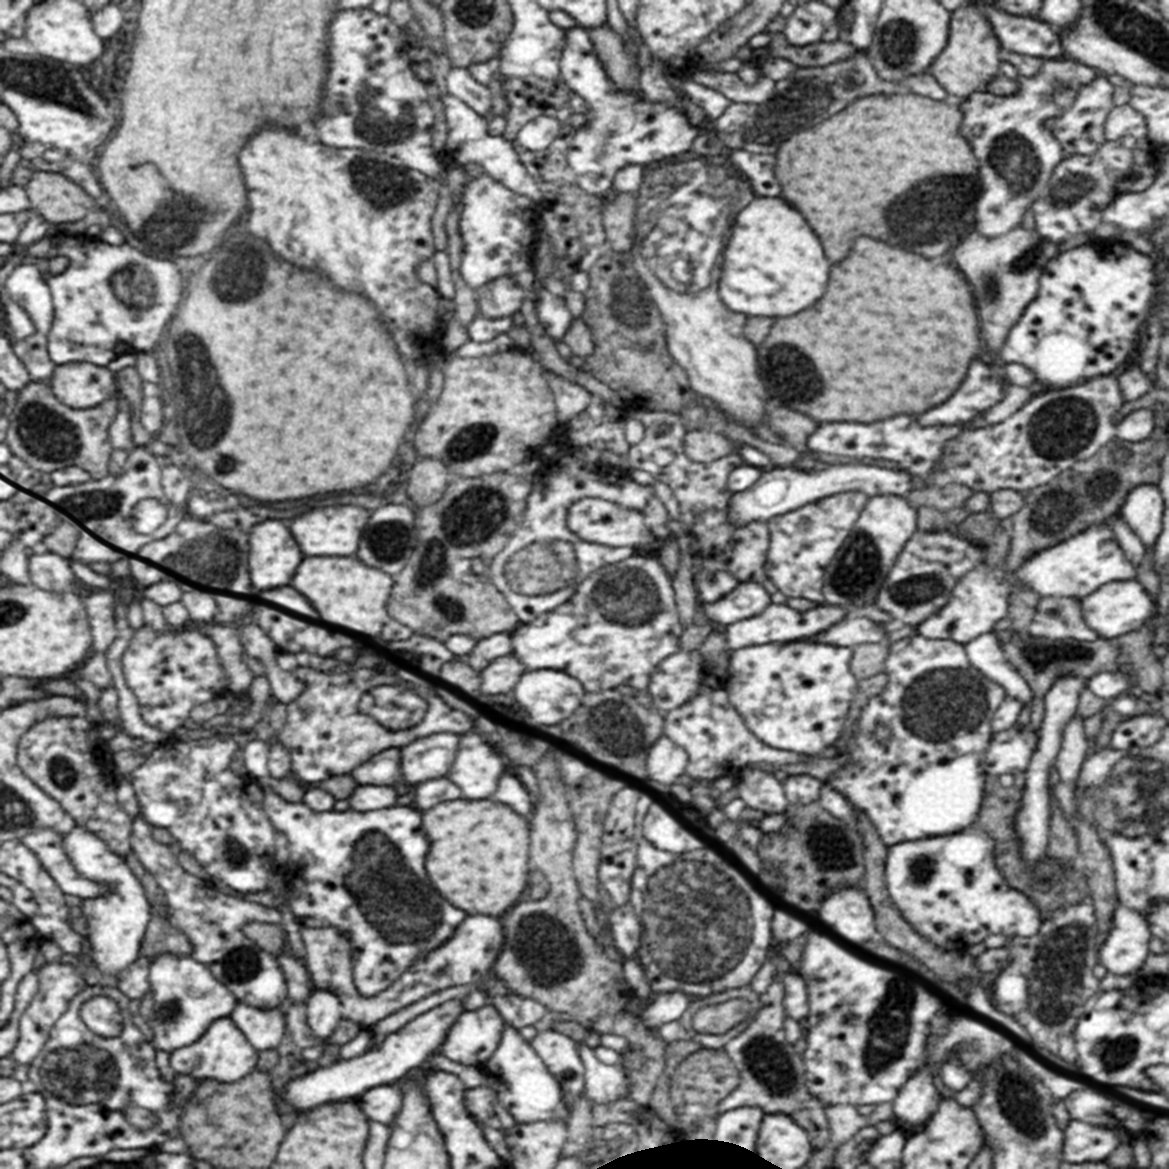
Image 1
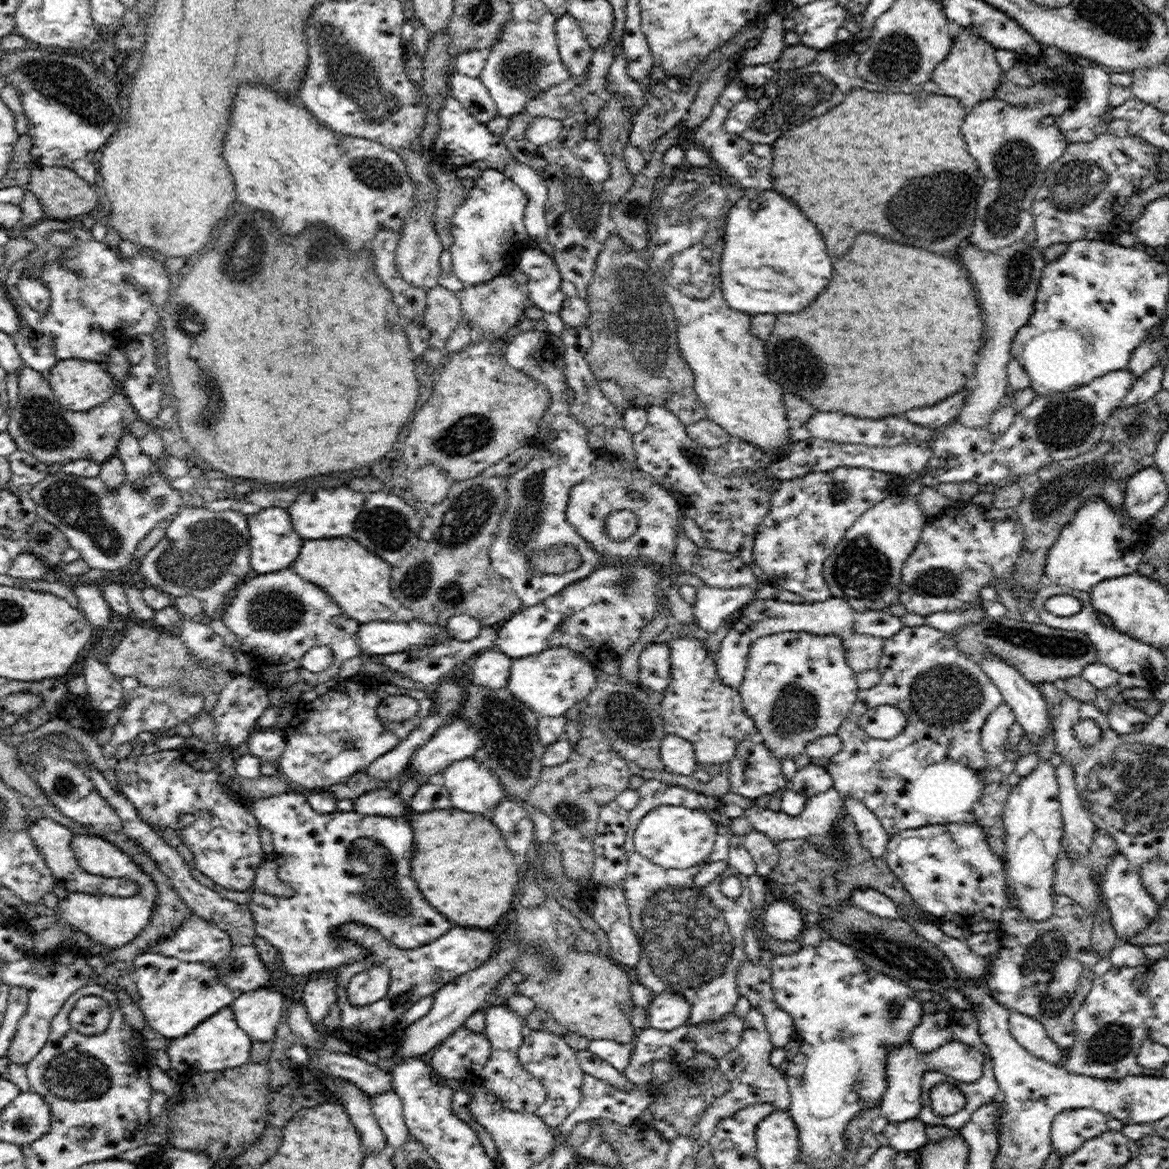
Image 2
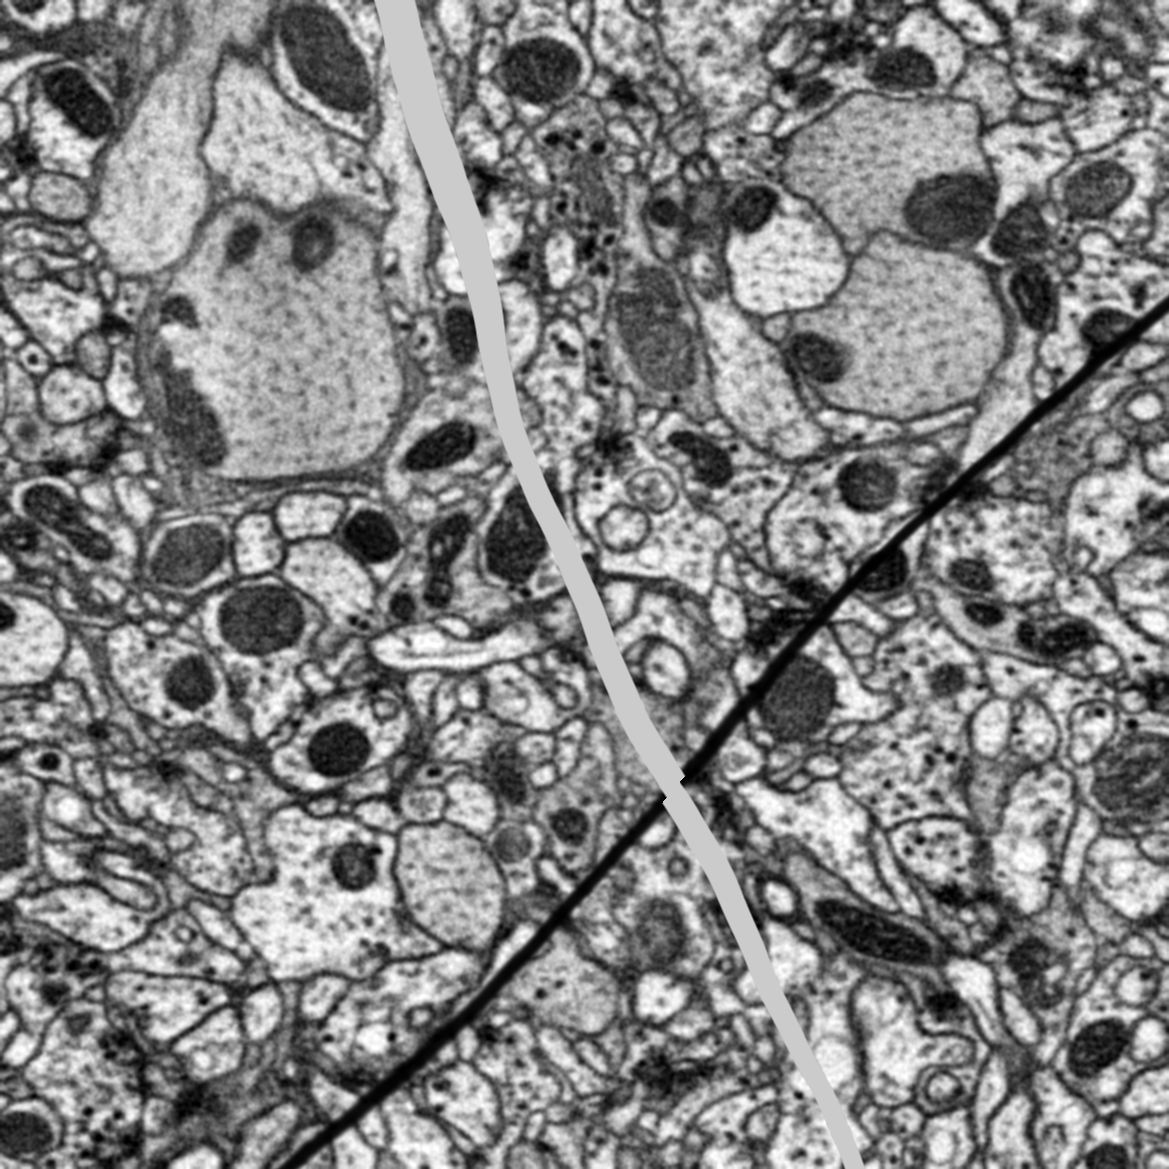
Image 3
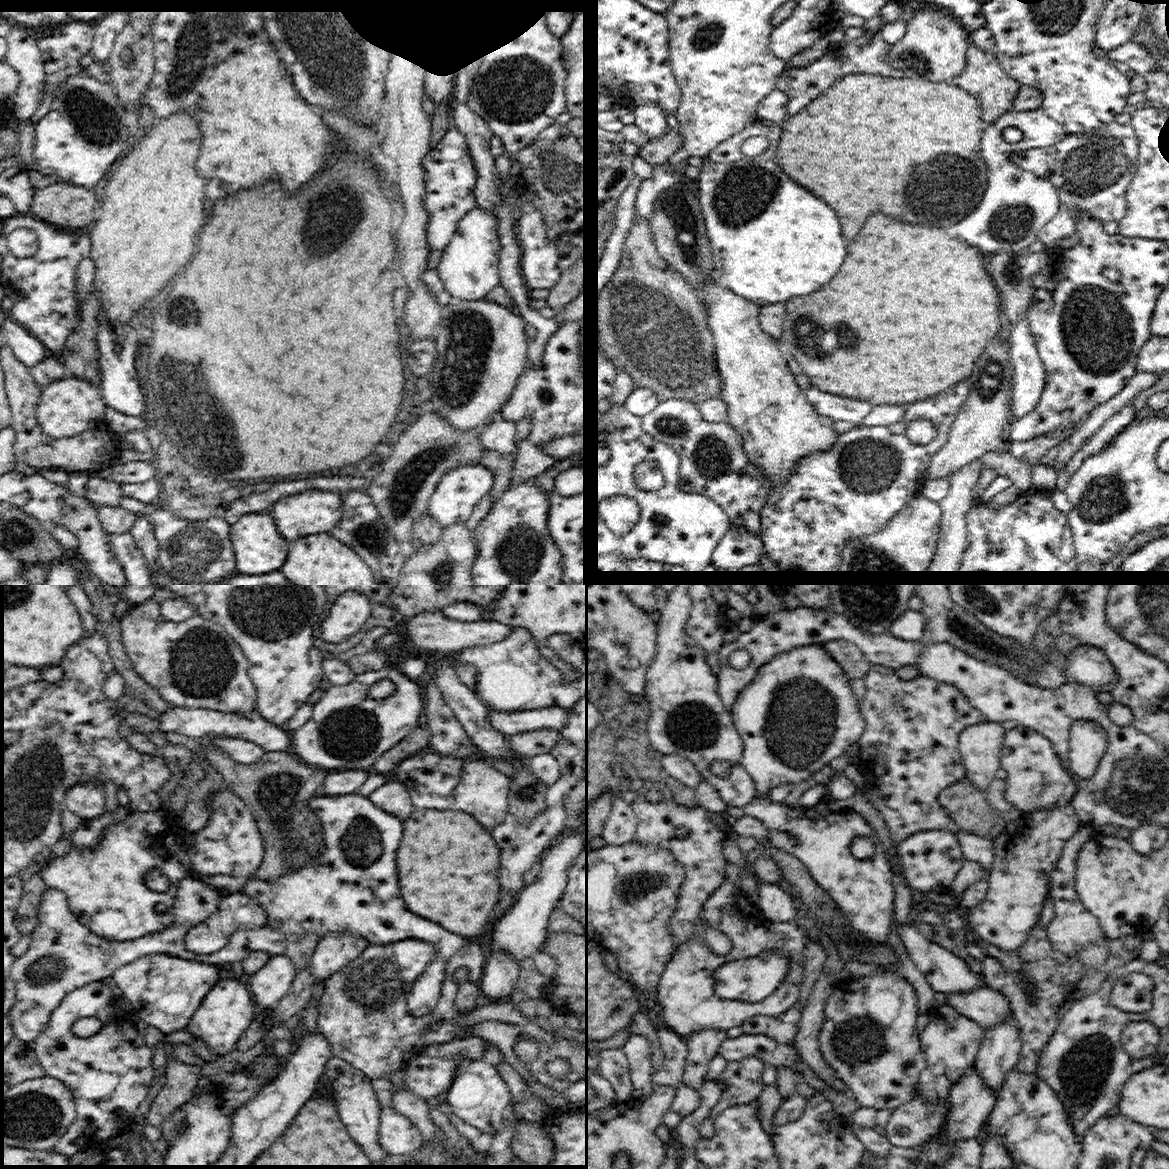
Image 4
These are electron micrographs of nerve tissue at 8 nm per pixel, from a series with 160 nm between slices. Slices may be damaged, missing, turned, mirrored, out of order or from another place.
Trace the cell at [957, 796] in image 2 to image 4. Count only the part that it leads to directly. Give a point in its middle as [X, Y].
[910, 752]

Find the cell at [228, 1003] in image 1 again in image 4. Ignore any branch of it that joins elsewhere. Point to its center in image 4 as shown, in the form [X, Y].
[166, 990]

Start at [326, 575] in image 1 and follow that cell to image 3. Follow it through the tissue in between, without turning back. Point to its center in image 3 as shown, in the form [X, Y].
[324, 570]

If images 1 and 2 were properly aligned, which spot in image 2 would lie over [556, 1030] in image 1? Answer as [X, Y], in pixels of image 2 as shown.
[553, 1036]

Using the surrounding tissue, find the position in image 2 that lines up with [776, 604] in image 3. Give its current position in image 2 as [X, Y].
[752, 598]

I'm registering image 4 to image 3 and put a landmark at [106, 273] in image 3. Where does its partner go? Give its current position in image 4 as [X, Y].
[111, 281]

